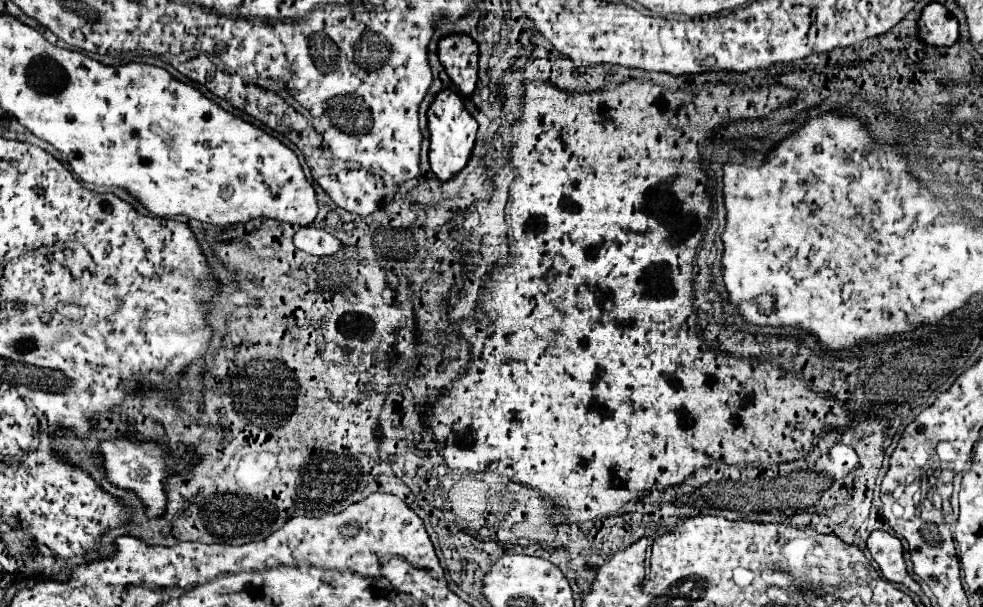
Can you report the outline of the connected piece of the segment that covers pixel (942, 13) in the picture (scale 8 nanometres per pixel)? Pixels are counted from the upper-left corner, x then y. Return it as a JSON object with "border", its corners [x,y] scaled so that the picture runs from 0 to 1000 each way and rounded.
{"border":[[[948,3],[938,16],[934,46],[936,63],[950,76],[968,76],[975,69],[977,59],[975,33],[956,3]]]}

